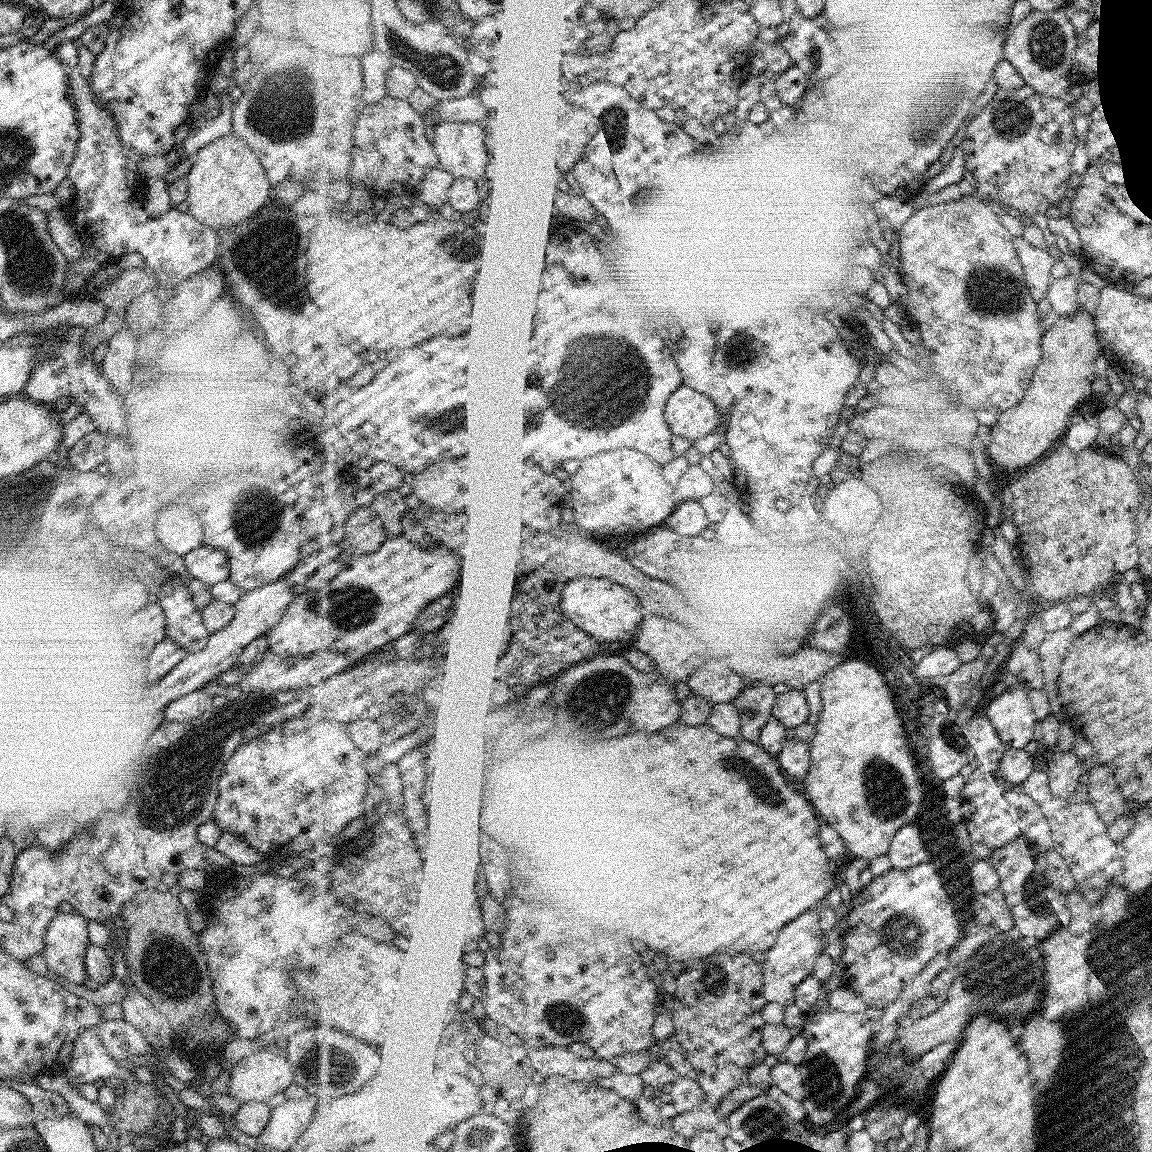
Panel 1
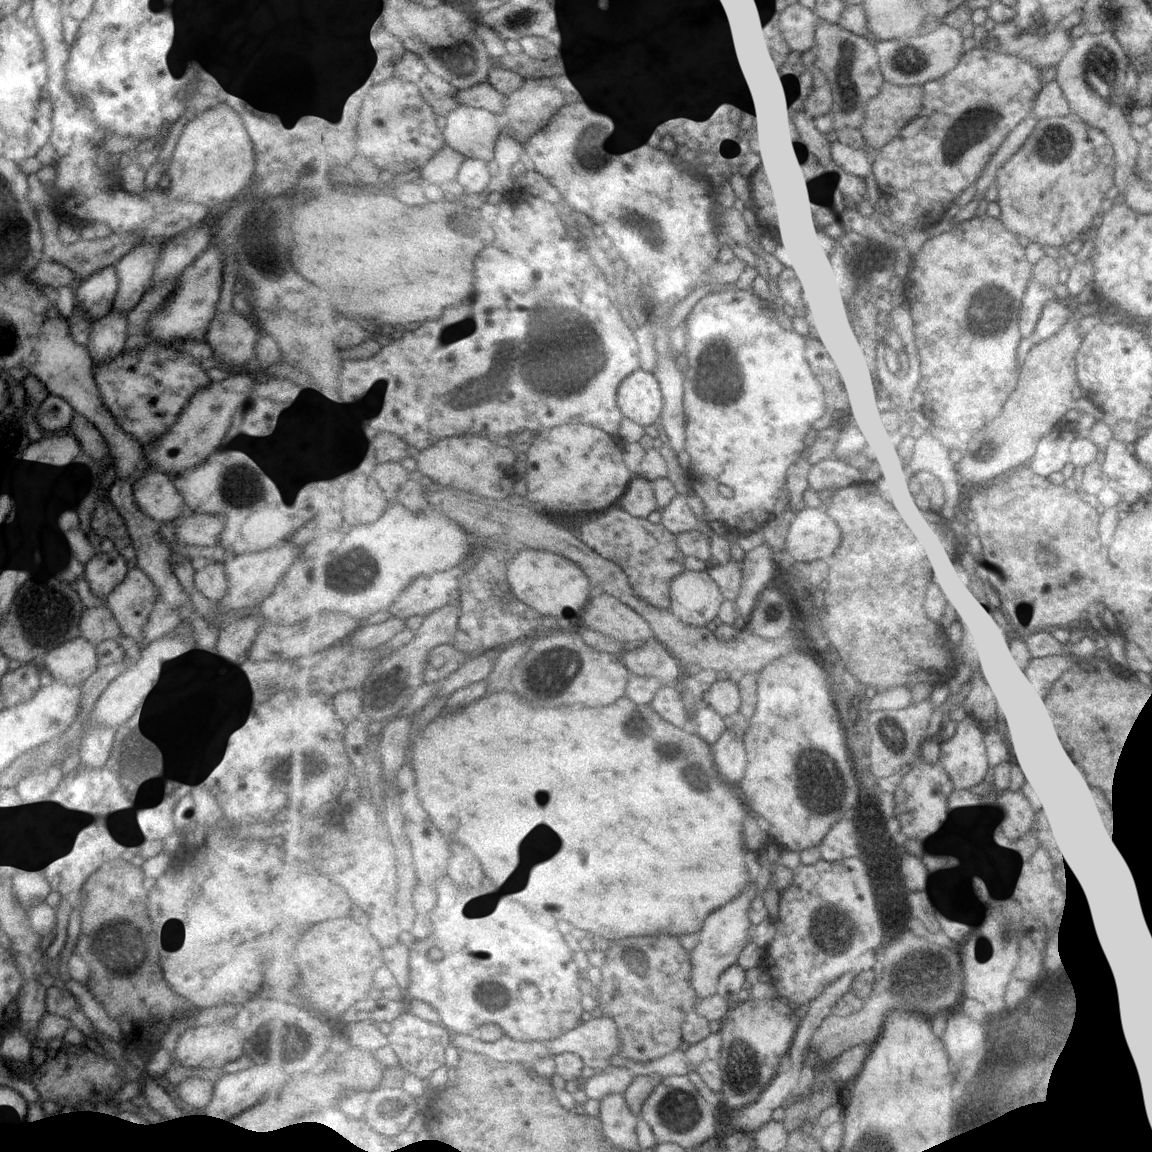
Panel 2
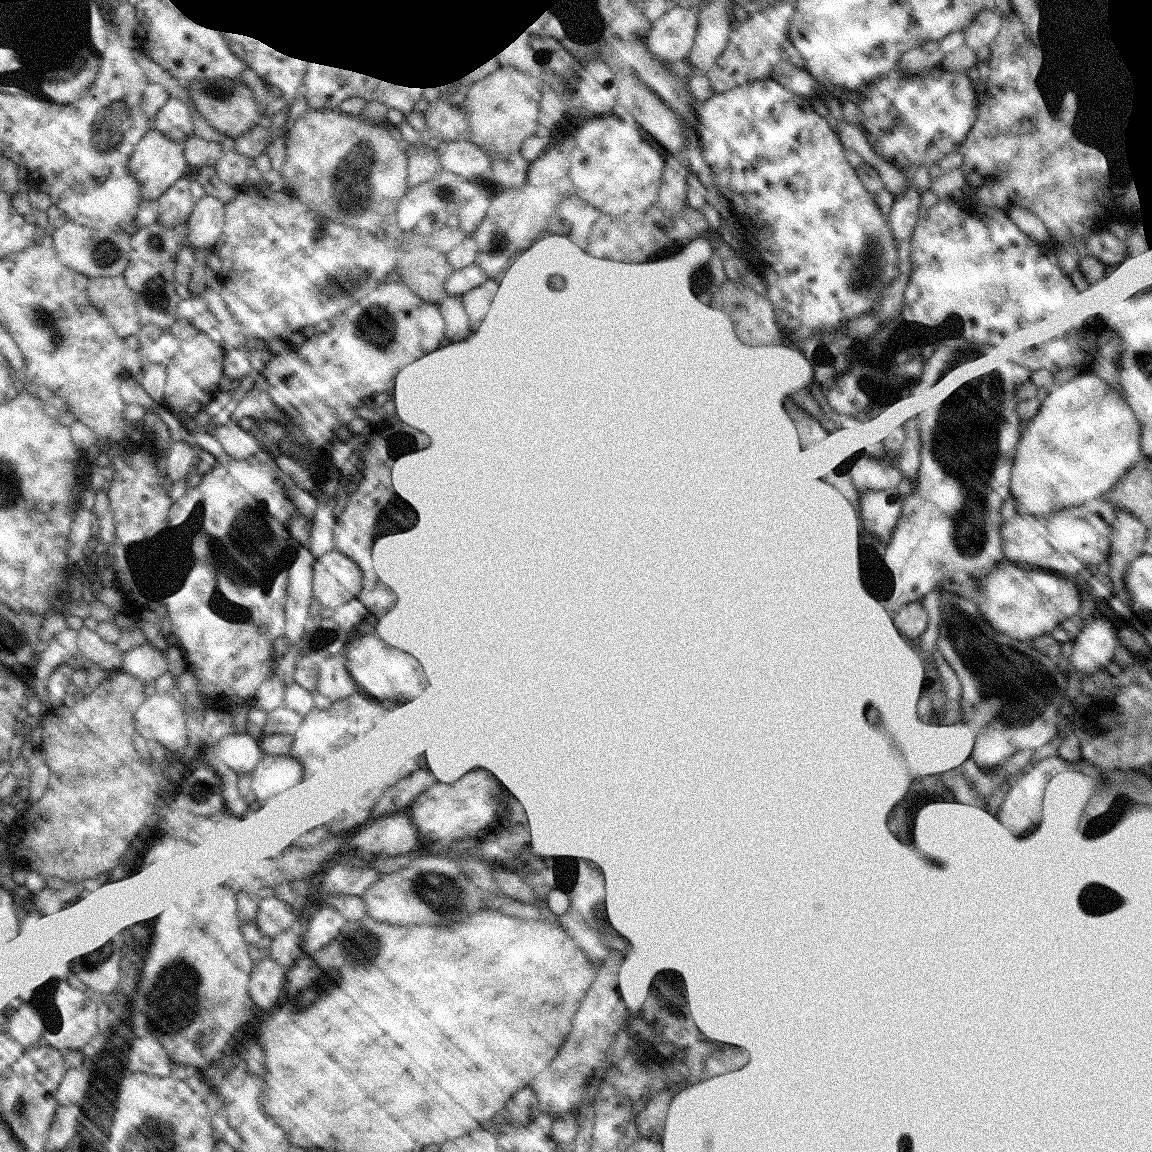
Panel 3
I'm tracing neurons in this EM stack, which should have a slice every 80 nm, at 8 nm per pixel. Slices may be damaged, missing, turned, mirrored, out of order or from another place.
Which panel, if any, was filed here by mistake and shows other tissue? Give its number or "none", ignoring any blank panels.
none

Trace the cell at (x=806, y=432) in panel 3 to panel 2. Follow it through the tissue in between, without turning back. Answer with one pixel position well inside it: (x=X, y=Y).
(x=133, y=270)

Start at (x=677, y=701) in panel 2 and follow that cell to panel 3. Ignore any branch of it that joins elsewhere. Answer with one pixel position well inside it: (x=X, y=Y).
(x=326, y=923)

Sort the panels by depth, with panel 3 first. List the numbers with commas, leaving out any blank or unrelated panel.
3, 2, 1

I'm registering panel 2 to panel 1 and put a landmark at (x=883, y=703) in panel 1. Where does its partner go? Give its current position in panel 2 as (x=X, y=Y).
(x=821, y=696)

